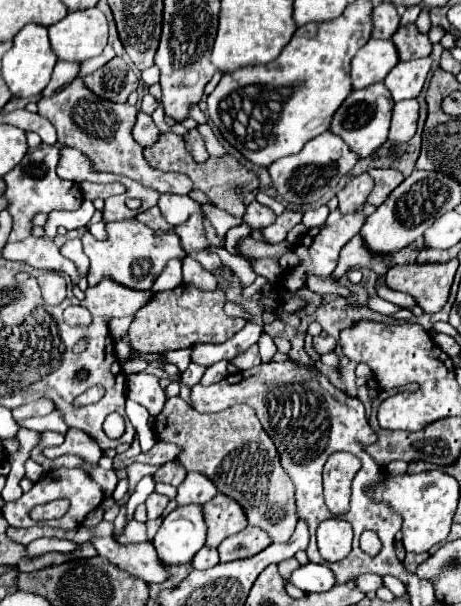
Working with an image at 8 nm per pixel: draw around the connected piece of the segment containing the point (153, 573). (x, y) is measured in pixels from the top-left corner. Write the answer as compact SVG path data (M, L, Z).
M99 537L91 541L101 557L107 557L115 567L145 579L147 583L161 583L167 579L167 569L161 567L151 541L121 545L113 537Z

